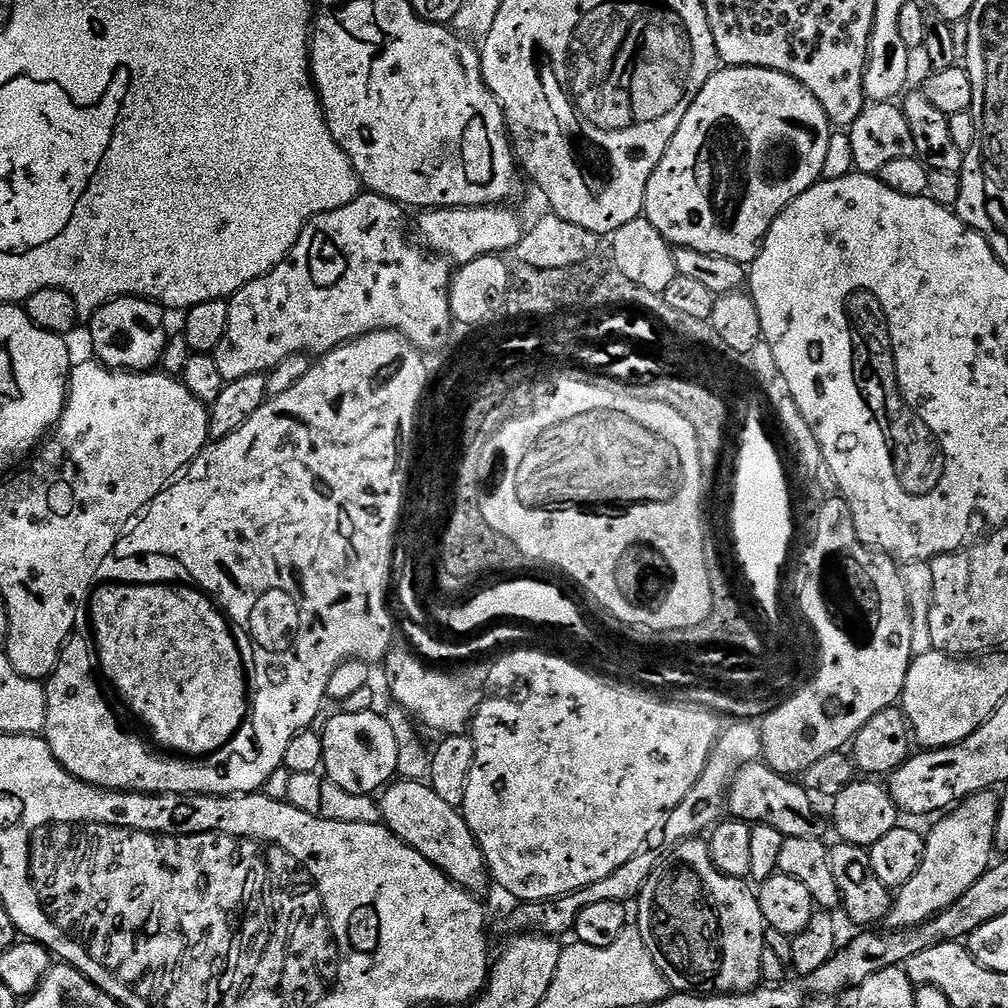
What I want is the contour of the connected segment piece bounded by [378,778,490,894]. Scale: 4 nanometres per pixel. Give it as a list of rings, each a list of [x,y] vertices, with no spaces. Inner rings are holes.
[[[397,779],[383,789],[378,800],[383,823],[398,838],[406,841],[422,858],[442,870],[454,883],[473,894],[481,894],[490,885],[490,873],[484,855],[465,822],[454,806],[442,802],[431,783],[423,780]]]

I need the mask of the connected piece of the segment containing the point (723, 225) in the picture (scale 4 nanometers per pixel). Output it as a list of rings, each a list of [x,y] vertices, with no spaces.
[[[721,67],[719,70],[713,71],[706,86],[702,86],[698,98],[694,98],[690,110],[686,110],[686,118],[682,118],[682,126],[678,126],[678,134],[674,134],[662,162],[656,167],[654,174],[650,174],[650,182],[646,186],[644,216],[652,223],[654,230],[658,230],[658,234],[662,234],[662,238],[666,238],[668,243],[675,247],[690,248],[698,250],[702,254],[730,258],[745,266],[751,265],[764,244],[764,239],[774,218],[778,218],[778,214],[782,214],[782,210],[786,210],[786,206],[790,206],[790,202],[794,202],[794,198],[798,198],[803,192],[810,190],[810,186],[814,186],[817,180],[821,179],[822,162],[826,162],[826,149],[830,146],[833,131],[833,125],[828,119],[826,110],[822,110],[818,98],[814,98],[814,94],[810,94],[810,90],[806,90],[806,86],[802,86],[802,82],[781,72],[765,68]]]

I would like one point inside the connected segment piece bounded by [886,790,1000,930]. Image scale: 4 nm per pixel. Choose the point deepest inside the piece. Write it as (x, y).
(959, 847)

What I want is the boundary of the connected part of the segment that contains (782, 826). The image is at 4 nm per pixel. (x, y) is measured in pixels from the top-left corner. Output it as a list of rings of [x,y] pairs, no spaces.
[[[763,762],[745,764],[732,779],[728,790],[726,808],[733,817],[755,822],[772,824],[785,838],[790,836],[814,836],[821,830],[820,820],[812,809],[813,793],[795,779],[782,776]]]

